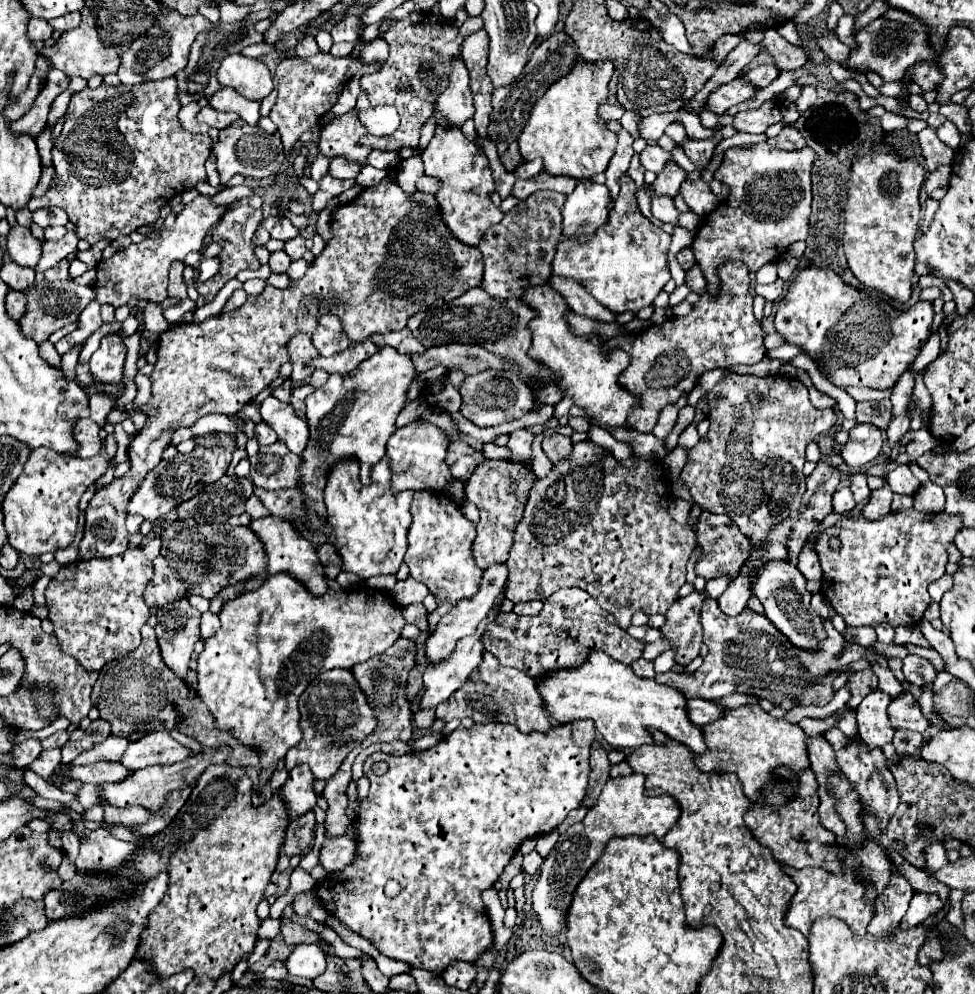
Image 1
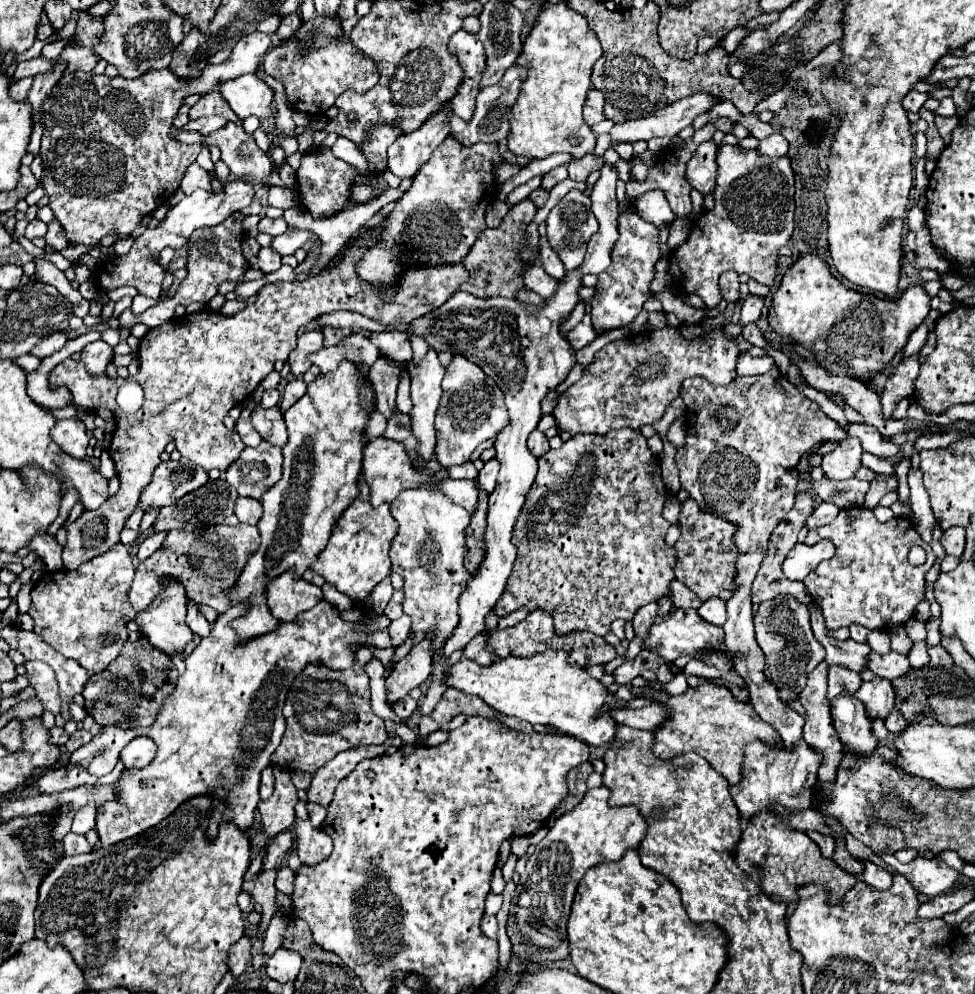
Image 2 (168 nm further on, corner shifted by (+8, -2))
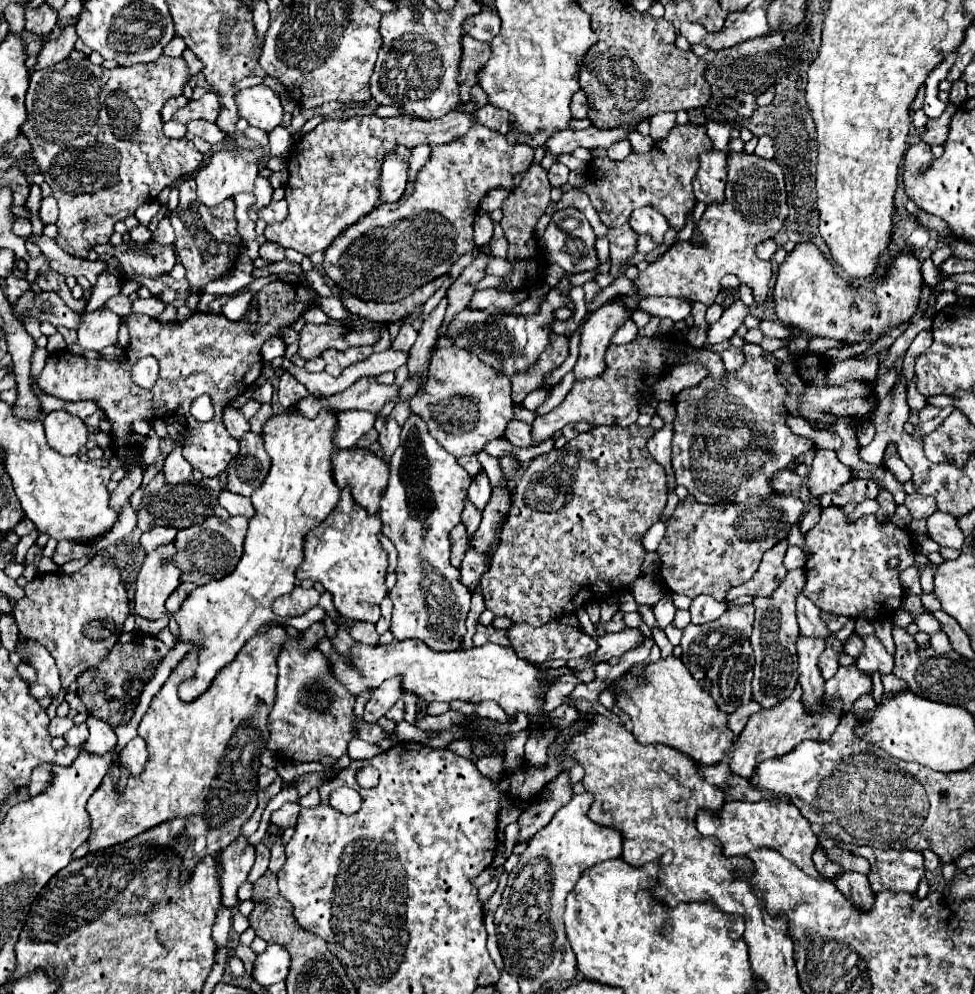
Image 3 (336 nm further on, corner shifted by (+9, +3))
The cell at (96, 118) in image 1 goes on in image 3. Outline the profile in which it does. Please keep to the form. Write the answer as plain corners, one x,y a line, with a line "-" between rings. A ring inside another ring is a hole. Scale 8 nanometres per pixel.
161,56
157,62
149,62
149,64
139,64
139,66
129,66
129,68
121,68
117,66
115,70
107,70
103,66
95,66
91,64
89,60
63,60
55,66
49,66
49,68
43,68
43,70
37,70
33,72
31,76
31,84
29,84
29,90
27,90
27,100
25,100
25,106
27,106
27,122
23,124
23,134
27,136
31,148
33,148
33,156
35,156
35,162
39,166
39,172
45,176
45,182
51,186
53,190
53,196
55,200
59,202
59,220
57,220
57,228
59,228
59,238
55,240
65,252
69,252
71,256
77,256
77,258
85,258
87,252
91,250
91,246
95,244
107,244
109,242
109,236
113,234
113,226
121,220
125,220
127,216
133,216
135,210
141,206
141,204
147,204
151,200
157,198
157,194
173,184
173,180
177,180
179,176
183,174
191,174
195,170
201,170
203,168
203,154
199,150
195,150
193,142
185,140
185,138
179,138
179,140
173,140
173,138
167,138
163,134
163,120
161,120
161,110
163,110
163,104
169,100
169,98
175,98
175,96
181,96
183,94
183,86
187,86
191,80
195,80
195,76
189,74
189,66
185,62
183,56
179,58
171,58
171,56

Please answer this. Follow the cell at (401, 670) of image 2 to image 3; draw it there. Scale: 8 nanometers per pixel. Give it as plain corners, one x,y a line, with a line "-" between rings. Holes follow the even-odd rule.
391,678
381,686
377,686
371,700
365,706
363,720
377,722
401,698
401,694
403,694
403,686
399,686
399,678

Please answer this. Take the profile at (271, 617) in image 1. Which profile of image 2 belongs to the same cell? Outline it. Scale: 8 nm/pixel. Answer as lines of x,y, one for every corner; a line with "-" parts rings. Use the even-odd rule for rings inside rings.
320,601
312,611
300,613
290,623
286,621
280,623
276,633
272,631
268,635
262,635
260,639
234,645
234,633
230,621
236,615
242,615
246,609
248,603
238,603
236,607
230,607
226,613
222,613
218,621
212,625
210,635
204,637
198,643
198,647
186,657
186,673
178,677
176,689
168,695
168,699
164,699
156,715
156,721
142,733
158,745
156,757
152,759
150,765
142,769
124,769
114,785
114,793
118,795
118,799
108,801
98,809
96,831
102,845
120,843
128,837
134,837
158,825
162,819
172,815
182,803
198,795
208,795
212,799
212,821
208,825
206,839
214,839
222,823
232,823
248,835
254,823
256,805
260,801
258,795
260,773
270,763
270,755
276,751
284,735
282,707
288,687
292,685
292,679
308,663
324,663
332,669
352,667
354,661
352,645
358,643
390,647
390,637
386,629
380,631
380,635
372,635
372,639
360,639
356,627
352,627
352,623
342,621
338,611
326,601

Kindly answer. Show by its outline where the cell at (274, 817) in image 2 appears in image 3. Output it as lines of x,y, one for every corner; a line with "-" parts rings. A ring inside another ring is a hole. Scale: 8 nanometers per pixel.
239,836
231,846
221,852
223,862
223,876
221,876
221,892
223,892
223,906
237,904
237,890
247,880
251,866
255,862
255,846
249,844
247,836

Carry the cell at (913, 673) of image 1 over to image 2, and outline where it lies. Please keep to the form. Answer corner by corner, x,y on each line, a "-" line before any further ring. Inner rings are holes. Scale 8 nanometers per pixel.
870,653
866,659
866,667
876,673
878,677
884,679
896,679
900,675
906,675
910,671
910,663
908,657
898,655
898,653
886,653
886,655
878,655
878,653

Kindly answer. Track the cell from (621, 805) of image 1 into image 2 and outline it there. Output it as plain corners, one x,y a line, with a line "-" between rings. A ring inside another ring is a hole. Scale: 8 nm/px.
606,787
586,791
584,799
572,811
554,821
528,859
526,869
520,875
520,883
512,895
506,923
512,953
520,961
552,967
554,963
566,959
570,955
566,923
584,871
600,863
618,861
628,849
638,849
646,831
644,817
636,811
636,807
608,807
608,797
610,791

